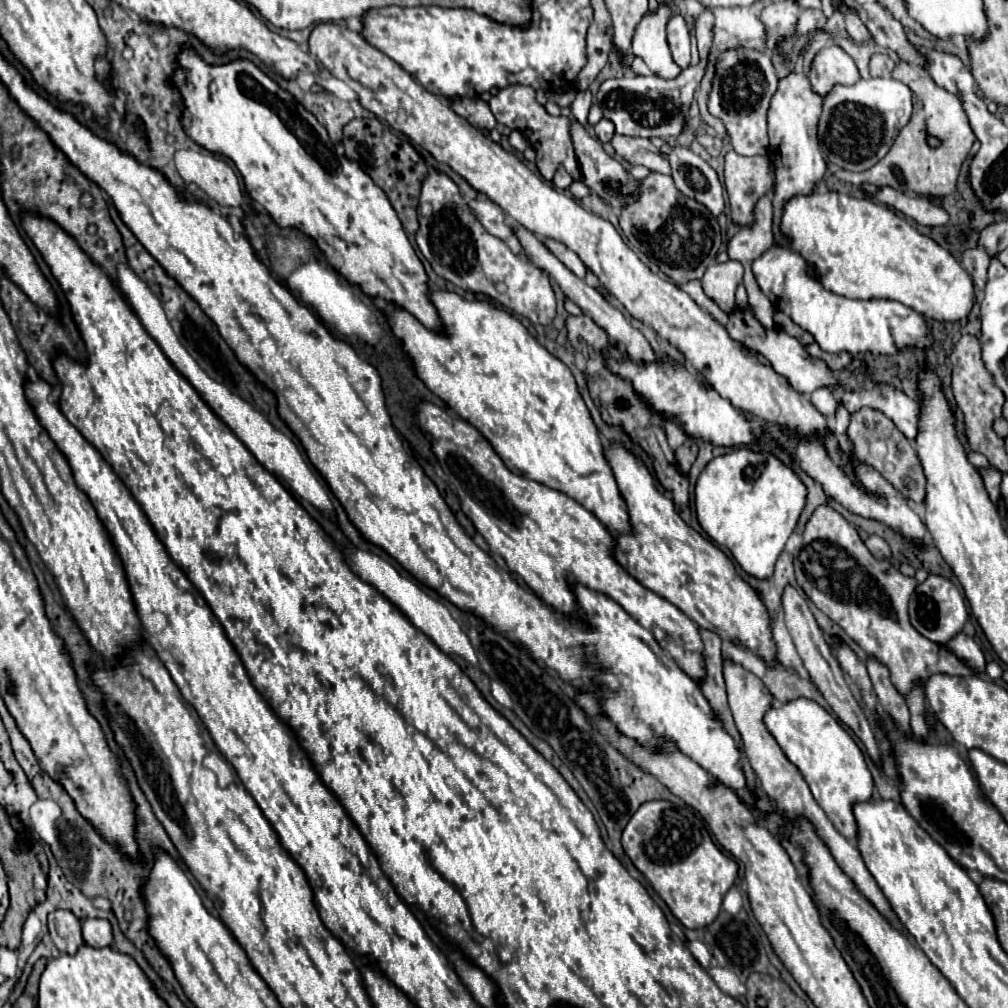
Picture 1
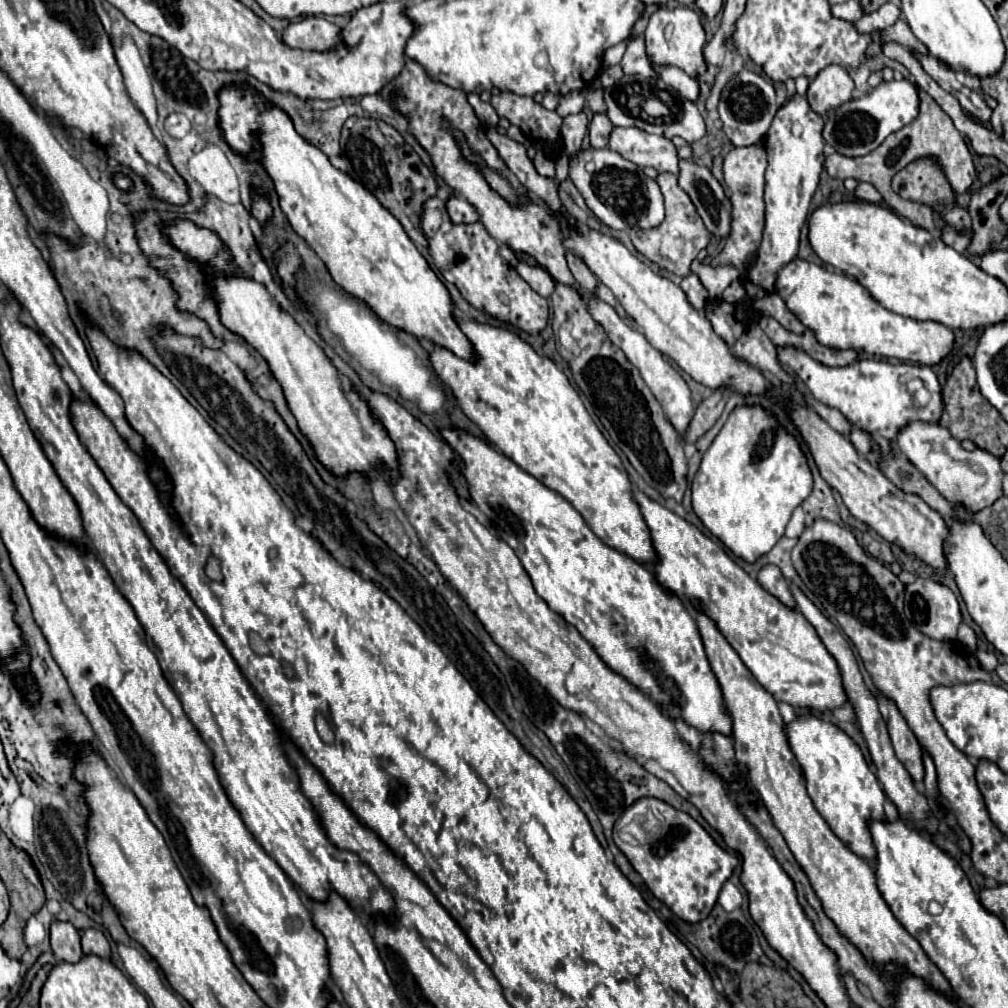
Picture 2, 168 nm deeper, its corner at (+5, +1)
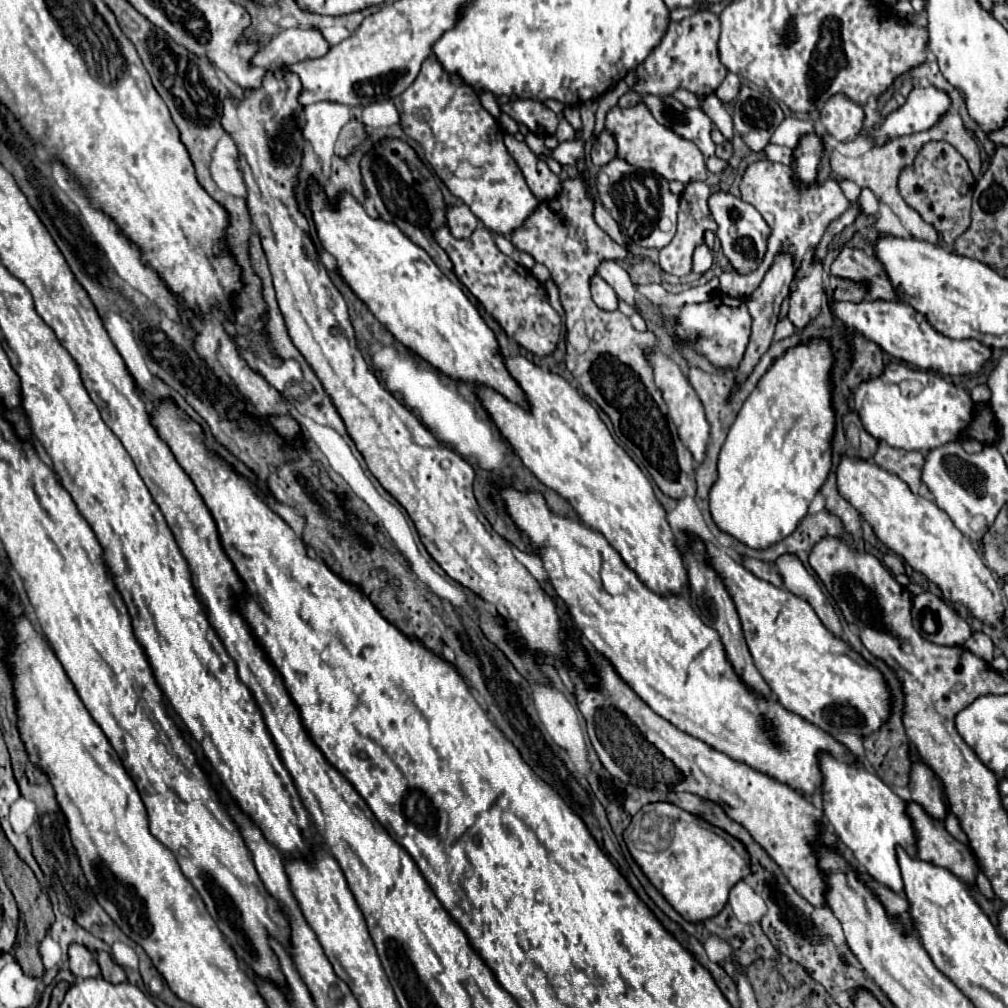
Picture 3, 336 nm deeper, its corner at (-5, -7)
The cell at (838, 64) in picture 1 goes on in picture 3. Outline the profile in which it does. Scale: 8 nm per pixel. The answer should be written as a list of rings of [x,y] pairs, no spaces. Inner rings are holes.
[[[843,95],[831,97],[821,109],[821,123],[837,141],[853,141],[863,127],[863,109]]]

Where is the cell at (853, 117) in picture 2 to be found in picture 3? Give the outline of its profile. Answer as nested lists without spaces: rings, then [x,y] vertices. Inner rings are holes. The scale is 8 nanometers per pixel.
[[[929,85],[929,87],[915,87],[907,103],[893,111],[887,119],[875,125],[873,139],[877,145],[883,145],[891,137],[897,135],[911,135],[931,129],[951,107],[951,99],[945,91]]]

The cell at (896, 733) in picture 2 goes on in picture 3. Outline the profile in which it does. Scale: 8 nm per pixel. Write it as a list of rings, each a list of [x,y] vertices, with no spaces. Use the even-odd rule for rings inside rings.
[[[917,753],[911,755],[913,759],[913,771],[911,771],[911,799],[919,803],[925,813],[937,821],[945,821],[949,815],[949,803],[943,791],[943,783],[937,779],[937,775],[917,757]]]

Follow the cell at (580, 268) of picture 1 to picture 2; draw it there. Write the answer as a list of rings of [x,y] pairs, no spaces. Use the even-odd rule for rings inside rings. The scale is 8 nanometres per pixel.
[[[567,253],[567,263],[569,263],[569,269],[571,269],[573,277],[579,281],[579,285],[581,285],[585,291],[595,293],[597,279],[595,279],[595,275],[587,269],[587,265],[585,265],[579,257],[575,257],[573,253]]]

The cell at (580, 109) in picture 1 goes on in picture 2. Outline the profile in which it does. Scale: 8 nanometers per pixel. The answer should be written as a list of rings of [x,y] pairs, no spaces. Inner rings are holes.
[[[575,113],[575,115],[567,115],[563,119],[563,129],[561,129],[561,143],[563,143],[563,151],[565,153],[573,153],[581,147],[583,137],[587,133],[587,117],[585,113]]]

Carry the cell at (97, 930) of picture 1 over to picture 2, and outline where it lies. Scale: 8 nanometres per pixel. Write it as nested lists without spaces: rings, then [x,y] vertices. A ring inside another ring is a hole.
[[[85,929],[81,931],[81,945],[85,955],[99,955],[99,957],[109,957],[109,941],[105,939],[103,931],[99,929]]]

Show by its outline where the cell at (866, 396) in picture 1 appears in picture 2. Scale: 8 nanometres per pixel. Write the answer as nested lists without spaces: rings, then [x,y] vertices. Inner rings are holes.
[[[911,421],[897,435],[899,451],[929,479],[929,483],[949,501],[961,505],[965,511],[975,513],[985,507],[991,507],[1001,495],[1003,469],[999,459],[983,449],[965,451],[961,443],[939,423]]]

